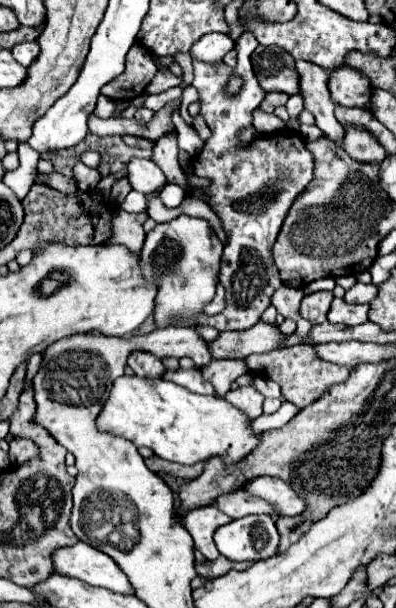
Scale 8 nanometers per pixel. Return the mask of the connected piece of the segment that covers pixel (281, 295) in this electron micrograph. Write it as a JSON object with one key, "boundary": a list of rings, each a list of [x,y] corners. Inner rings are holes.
{"boundary":[[[282,285],[271,297],[271,304],[276,306],[278,314],[282,314],[284,318],[294,318],[298,322],[296,334],[304,338],[308,334],[308,330],[304,328],[304,320],[300,318],[299,314],[302,298],[304,298],[303,288],[290,288]]]}

